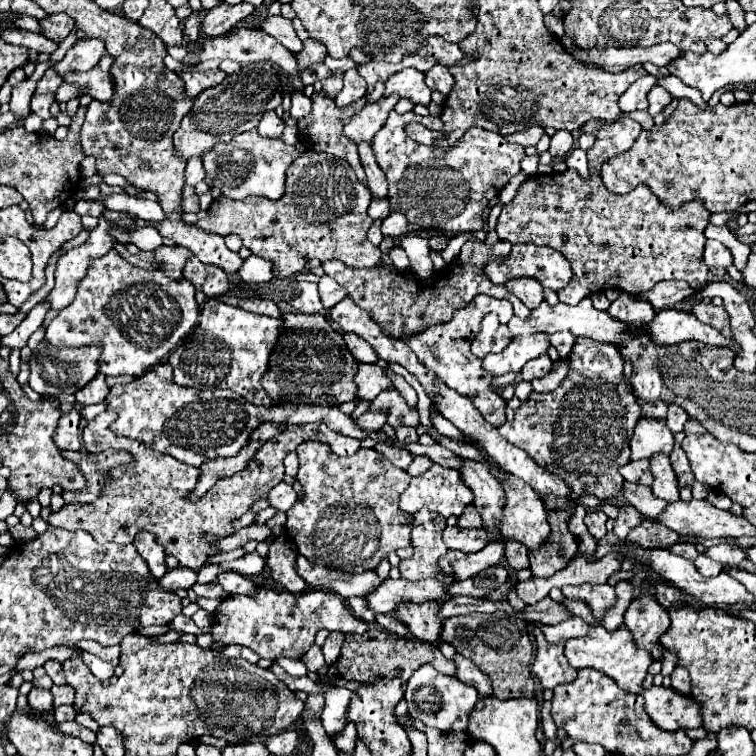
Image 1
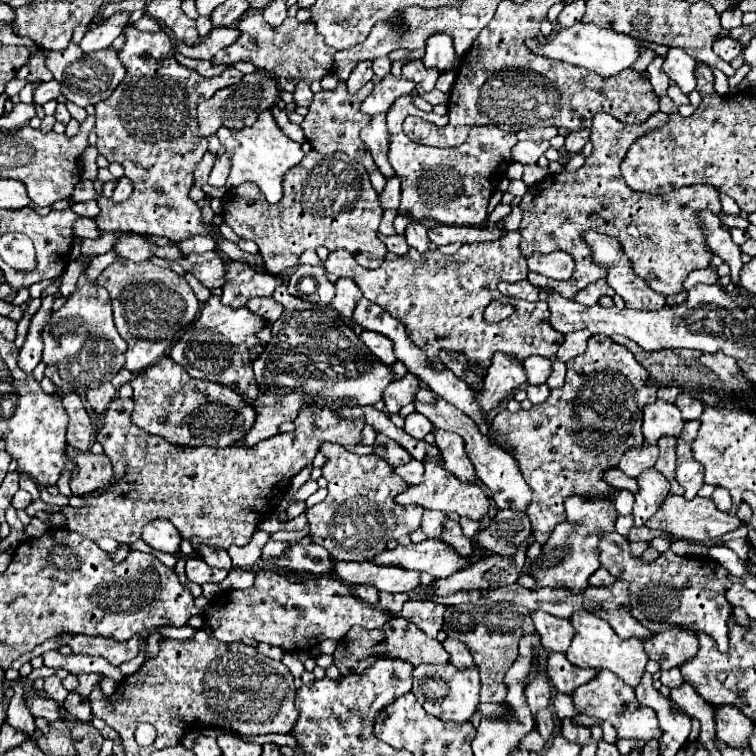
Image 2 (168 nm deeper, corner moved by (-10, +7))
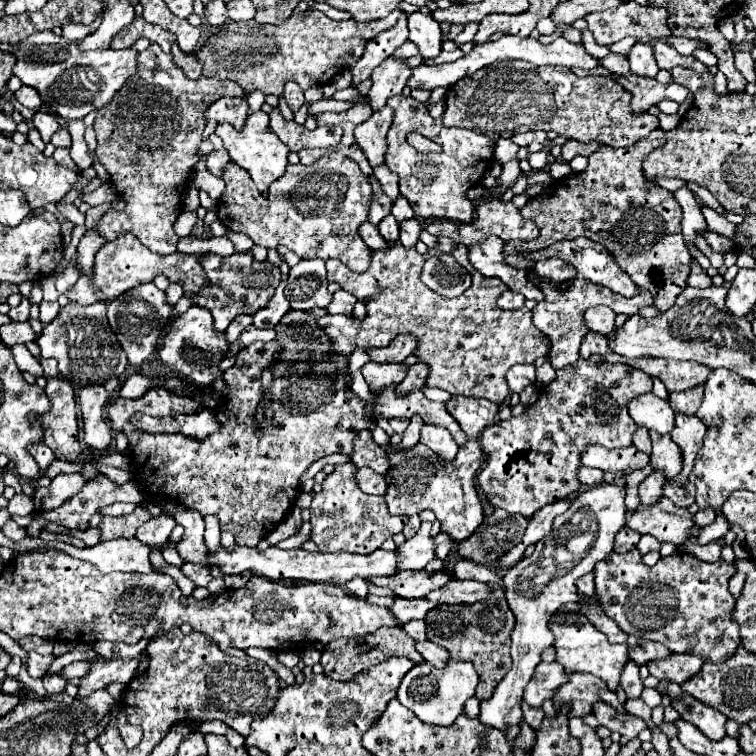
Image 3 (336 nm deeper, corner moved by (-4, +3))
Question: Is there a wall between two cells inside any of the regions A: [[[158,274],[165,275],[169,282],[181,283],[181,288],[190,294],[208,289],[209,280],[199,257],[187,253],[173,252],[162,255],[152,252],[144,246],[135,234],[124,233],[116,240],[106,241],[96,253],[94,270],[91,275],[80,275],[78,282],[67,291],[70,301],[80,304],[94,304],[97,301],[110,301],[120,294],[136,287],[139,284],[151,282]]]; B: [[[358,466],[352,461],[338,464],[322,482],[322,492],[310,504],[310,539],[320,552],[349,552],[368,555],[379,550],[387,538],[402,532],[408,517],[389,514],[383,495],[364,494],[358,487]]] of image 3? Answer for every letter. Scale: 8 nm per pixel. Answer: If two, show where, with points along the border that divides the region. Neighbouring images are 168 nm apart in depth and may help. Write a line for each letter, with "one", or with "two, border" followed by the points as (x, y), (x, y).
A: one
B: one

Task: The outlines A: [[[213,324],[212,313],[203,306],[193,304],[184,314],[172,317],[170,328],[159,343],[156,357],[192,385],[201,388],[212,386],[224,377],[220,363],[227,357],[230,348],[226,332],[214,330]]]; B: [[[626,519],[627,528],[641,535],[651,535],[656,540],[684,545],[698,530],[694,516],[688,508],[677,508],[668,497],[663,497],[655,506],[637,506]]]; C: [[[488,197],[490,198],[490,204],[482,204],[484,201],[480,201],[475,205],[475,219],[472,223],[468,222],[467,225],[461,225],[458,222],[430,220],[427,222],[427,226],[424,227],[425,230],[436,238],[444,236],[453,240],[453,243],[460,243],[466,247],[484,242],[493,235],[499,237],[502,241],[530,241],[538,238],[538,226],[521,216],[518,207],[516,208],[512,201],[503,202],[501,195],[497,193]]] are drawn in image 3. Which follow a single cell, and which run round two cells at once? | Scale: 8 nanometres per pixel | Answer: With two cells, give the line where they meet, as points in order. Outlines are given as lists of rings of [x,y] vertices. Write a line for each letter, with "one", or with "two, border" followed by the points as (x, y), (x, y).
A: one
B: one
C: one

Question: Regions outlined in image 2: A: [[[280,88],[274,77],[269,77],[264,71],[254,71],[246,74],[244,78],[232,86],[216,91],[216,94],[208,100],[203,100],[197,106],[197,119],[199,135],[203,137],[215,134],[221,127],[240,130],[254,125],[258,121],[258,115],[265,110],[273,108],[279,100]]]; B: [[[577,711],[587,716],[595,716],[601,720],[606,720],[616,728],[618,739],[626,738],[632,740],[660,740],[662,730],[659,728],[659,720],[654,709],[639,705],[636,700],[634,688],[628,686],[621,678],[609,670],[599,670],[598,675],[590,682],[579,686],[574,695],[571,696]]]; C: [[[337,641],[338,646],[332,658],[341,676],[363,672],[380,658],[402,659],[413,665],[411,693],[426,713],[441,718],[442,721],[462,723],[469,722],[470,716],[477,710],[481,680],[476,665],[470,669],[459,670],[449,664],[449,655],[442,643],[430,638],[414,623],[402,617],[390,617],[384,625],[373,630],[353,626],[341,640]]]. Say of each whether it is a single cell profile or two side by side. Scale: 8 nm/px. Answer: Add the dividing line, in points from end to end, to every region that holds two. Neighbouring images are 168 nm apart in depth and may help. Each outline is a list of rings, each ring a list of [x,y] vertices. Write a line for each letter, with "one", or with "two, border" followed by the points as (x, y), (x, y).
A: one
B: one
C: two, border (448, 663), (420, 663), (413, 666)

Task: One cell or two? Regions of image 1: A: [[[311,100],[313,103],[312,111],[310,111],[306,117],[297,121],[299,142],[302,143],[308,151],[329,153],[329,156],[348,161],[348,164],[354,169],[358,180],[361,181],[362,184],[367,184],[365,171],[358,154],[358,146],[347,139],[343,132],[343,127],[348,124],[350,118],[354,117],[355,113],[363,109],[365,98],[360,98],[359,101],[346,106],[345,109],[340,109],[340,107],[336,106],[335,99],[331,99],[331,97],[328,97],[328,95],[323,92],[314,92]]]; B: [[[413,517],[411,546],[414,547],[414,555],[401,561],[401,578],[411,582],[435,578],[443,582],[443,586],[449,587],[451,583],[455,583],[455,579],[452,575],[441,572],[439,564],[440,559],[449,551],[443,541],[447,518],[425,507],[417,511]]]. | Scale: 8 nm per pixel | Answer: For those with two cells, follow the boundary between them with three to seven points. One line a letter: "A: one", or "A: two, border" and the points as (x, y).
A: one
B: one

